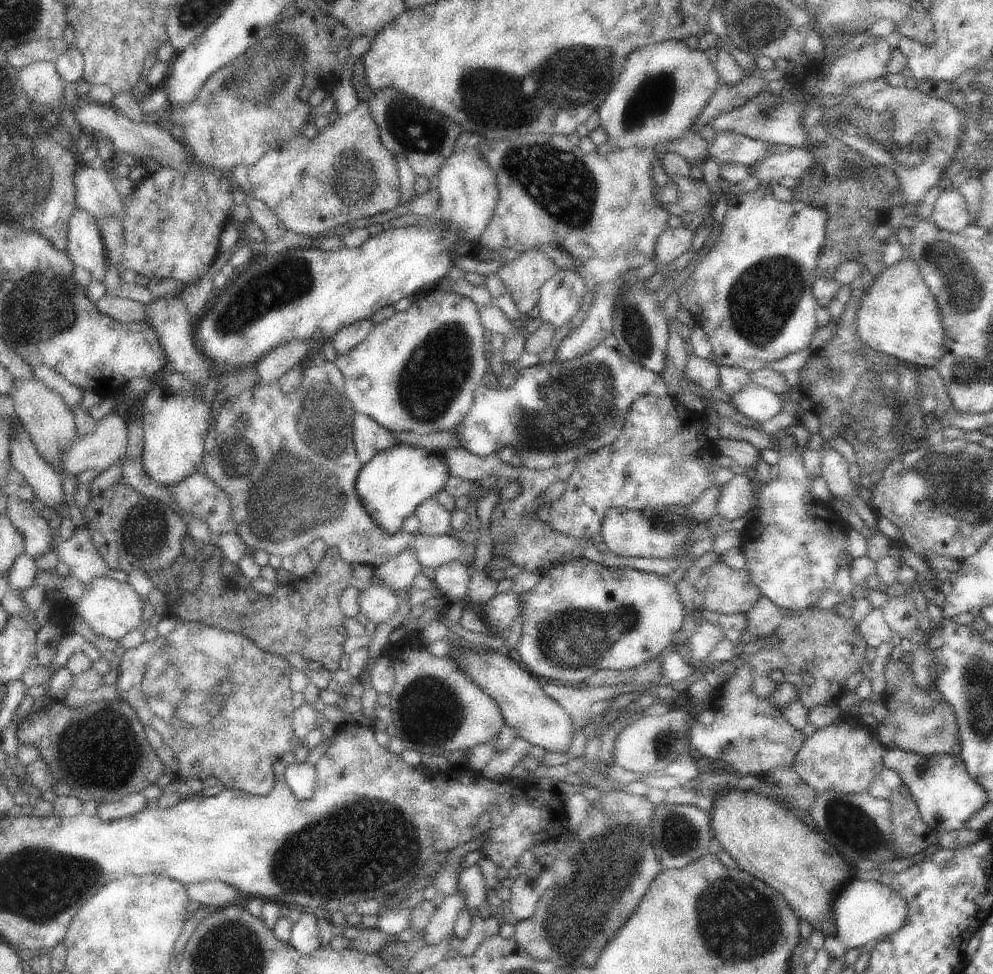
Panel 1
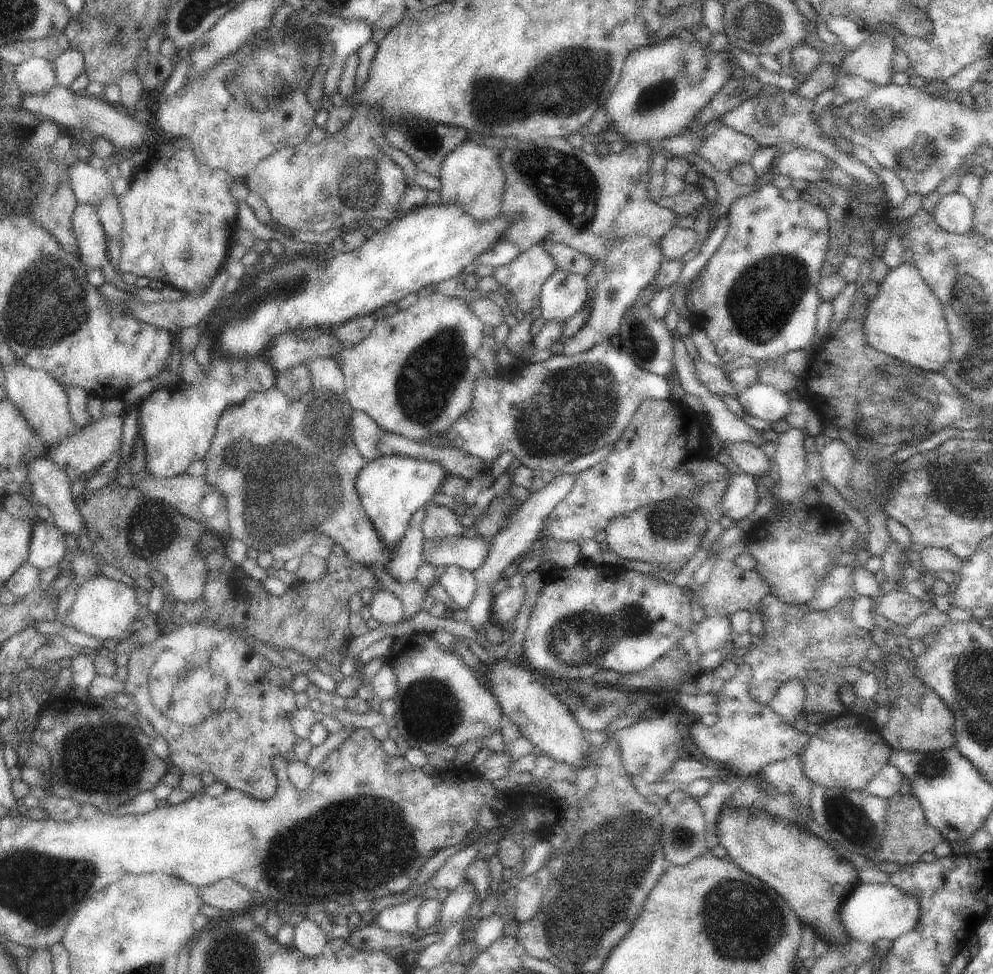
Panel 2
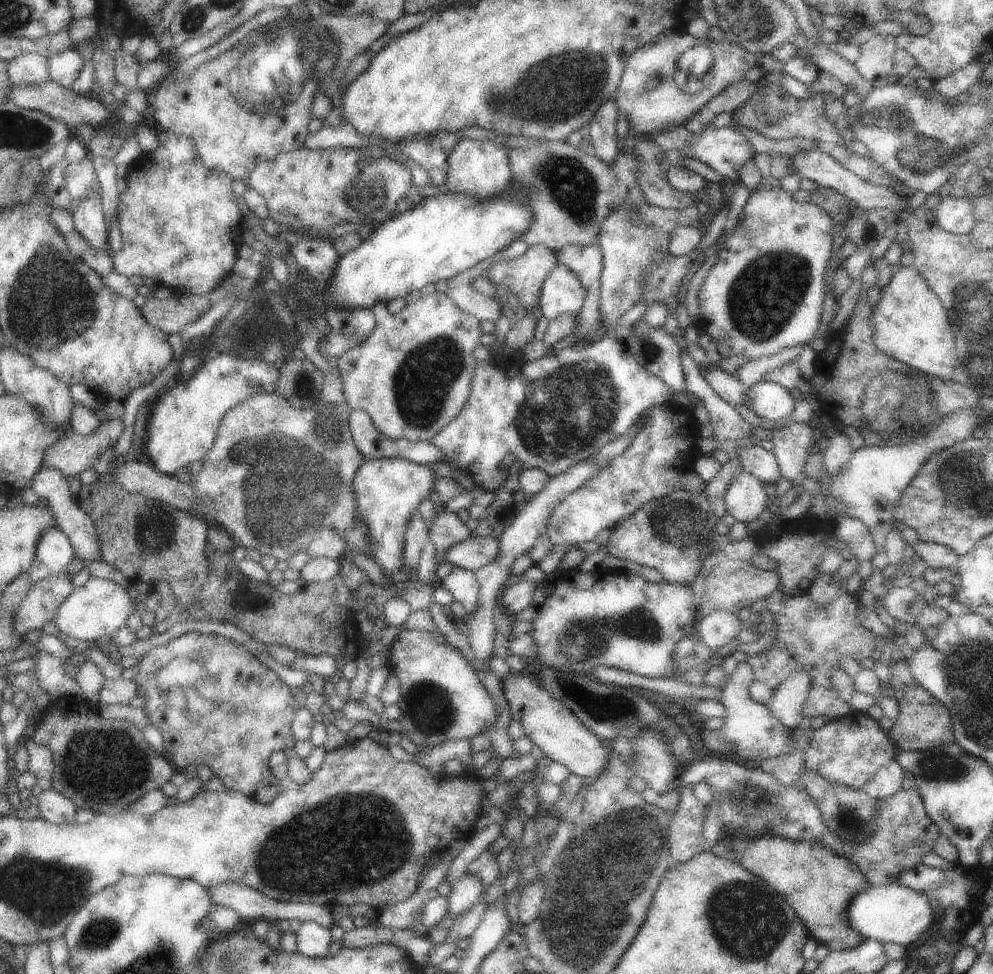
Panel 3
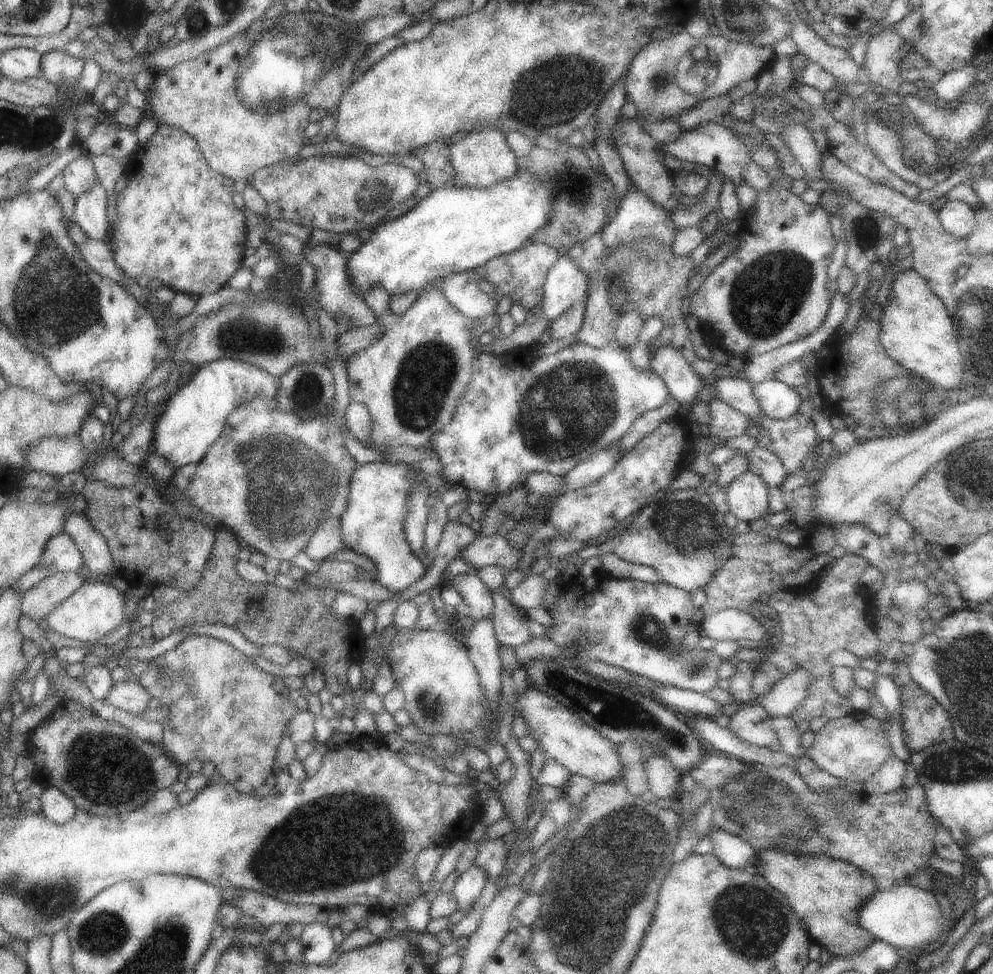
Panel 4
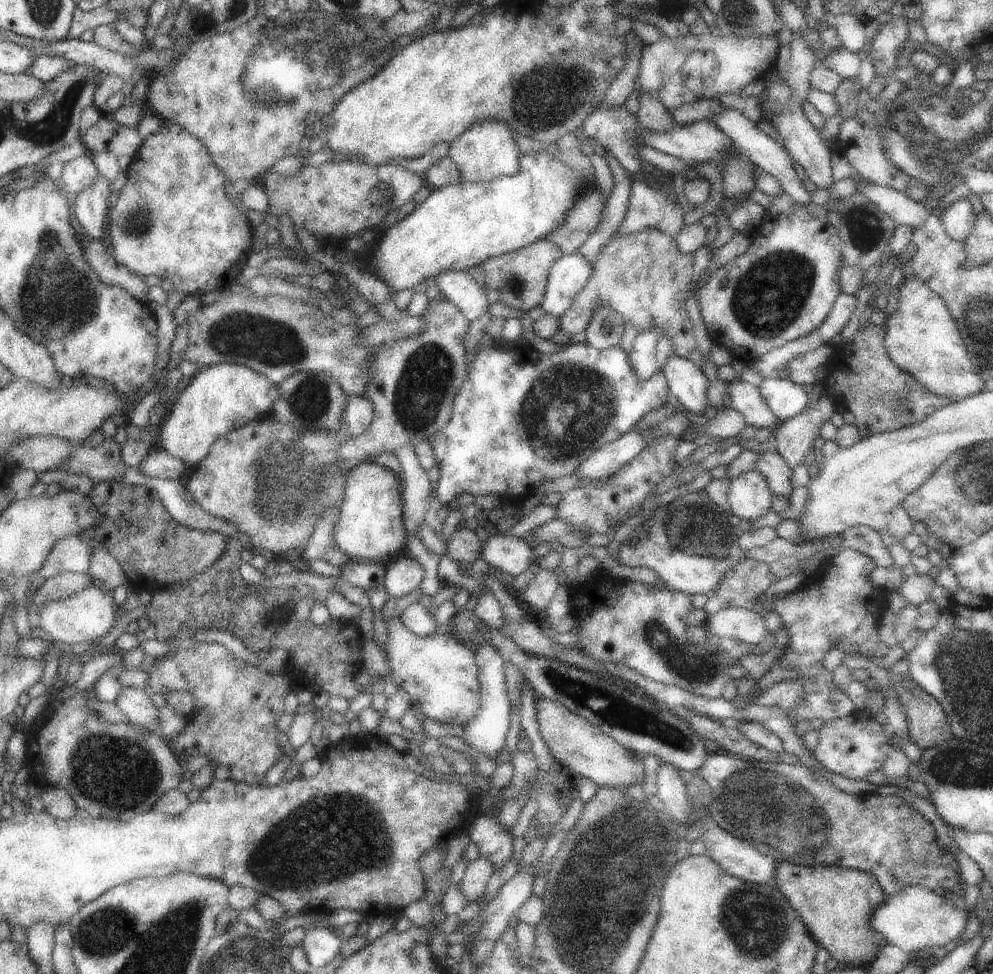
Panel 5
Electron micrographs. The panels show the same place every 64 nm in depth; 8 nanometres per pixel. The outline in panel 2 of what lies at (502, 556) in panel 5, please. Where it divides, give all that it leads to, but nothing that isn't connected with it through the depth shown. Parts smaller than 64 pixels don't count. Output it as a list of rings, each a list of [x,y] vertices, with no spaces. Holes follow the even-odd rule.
[[[446,537],[441,541],[423,540],[423,557],[434,568],[454,565],[474,572],[488,556],[489,550],[484,538]]]

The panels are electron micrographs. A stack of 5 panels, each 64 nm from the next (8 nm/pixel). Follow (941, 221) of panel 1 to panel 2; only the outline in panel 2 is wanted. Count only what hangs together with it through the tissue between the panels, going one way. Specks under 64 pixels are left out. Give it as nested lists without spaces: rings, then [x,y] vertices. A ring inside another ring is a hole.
[[[962,193],[942,195],[932,213],[938,226],[951,233],[966,233],[973,229],[974,204]]]

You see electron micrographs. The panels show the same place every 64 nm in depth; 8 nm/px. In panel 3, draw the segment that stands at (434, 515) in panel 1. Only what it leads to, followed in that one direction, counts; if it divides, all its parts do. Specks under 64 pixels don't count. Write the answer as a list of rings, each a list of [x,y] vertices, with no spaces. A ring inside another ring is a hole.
[[[442,509],[434,521],[429,526],[431,535],[429,538],[434,543],[436,549],[436,565],[444,561],[444,554],[449,546],[456,544],[458,541],[466,540],[470,537],[471,530],[466,523],[460,520],[457,513]]]

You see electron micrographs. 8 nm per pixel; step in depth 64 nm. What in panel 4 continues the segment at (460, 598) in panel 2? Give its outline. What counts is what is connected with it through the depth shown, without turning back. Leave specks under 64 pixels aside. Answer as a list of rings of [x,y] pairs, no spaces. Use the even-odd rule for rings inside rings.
[[[476,572],[460,574],[443,582],[443,584],[445,583],[448,586],[454,586],[454,590],[462,596],[463,602],[470,609],[469,616],[474,619],[493,617],[495,604],[492,595]]]

